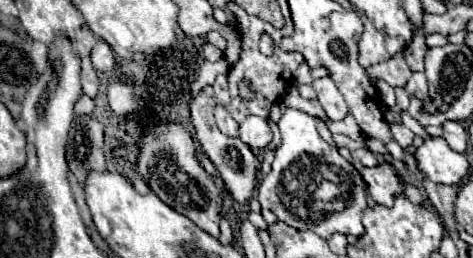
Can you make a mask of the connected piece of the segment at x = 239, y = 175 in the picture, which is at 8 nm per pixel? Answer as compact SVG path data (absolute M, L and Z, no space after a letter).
M204 87L204 91L192 99L190 103L190 113L192 113L192 125L196 129L196 139L200 141L204 153L210 157L210 161L216 165L226 189L230 191L232 199L236 203L244 203L252 197L254 193L254 185L256 185L256 167L258 167L258 159L254 157L254 153L250 151L250 147L246 143L242 143L240 139L234 139L234 137L226 137L220 133L220 129L216 127L216 121L214 121L214 111L216 107L216 99L214 99L214 91L212 87Z

